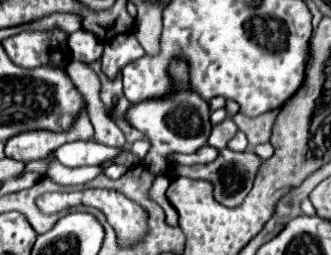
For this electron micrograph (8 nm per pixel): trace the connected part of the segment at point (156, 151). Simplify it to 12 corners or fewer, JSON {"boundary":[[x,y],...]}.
{"boundary":[[172,61],[182,87],[126,115],[152,145],[146,165],[166,171],[172,153],[194,153],[212,131],[208,103],[186,85]]}

